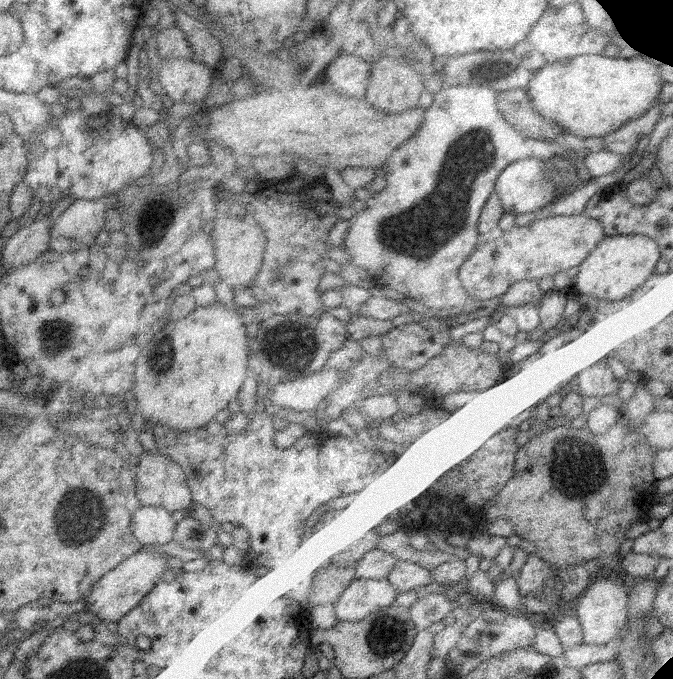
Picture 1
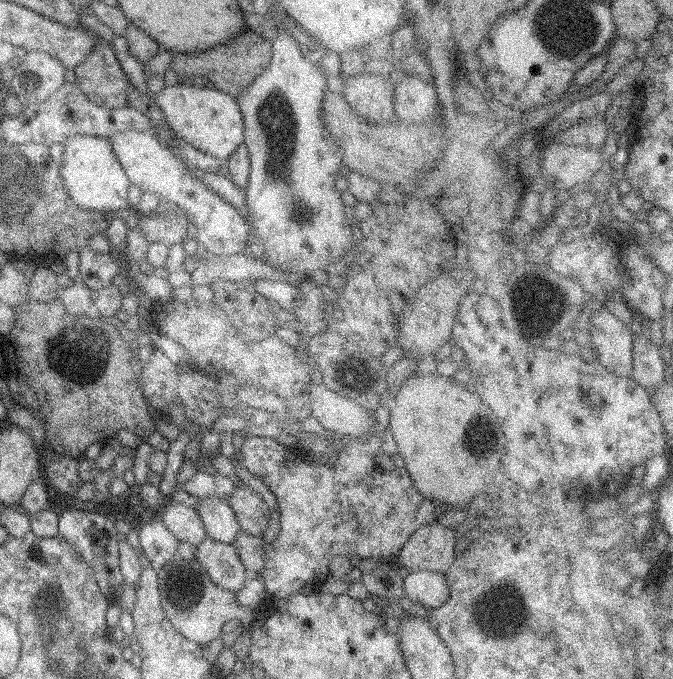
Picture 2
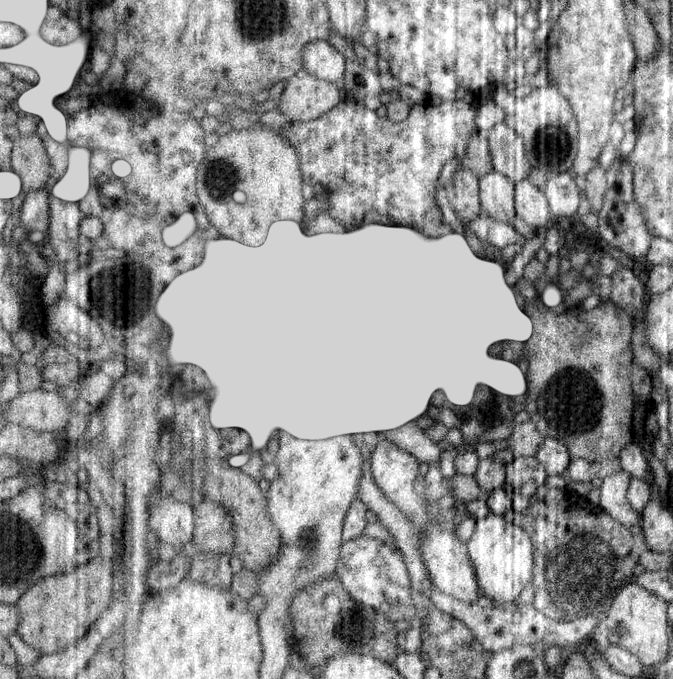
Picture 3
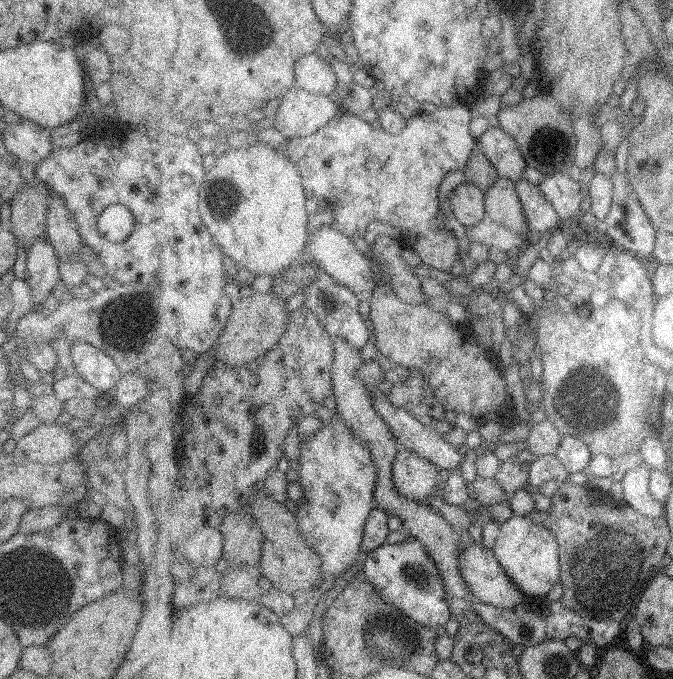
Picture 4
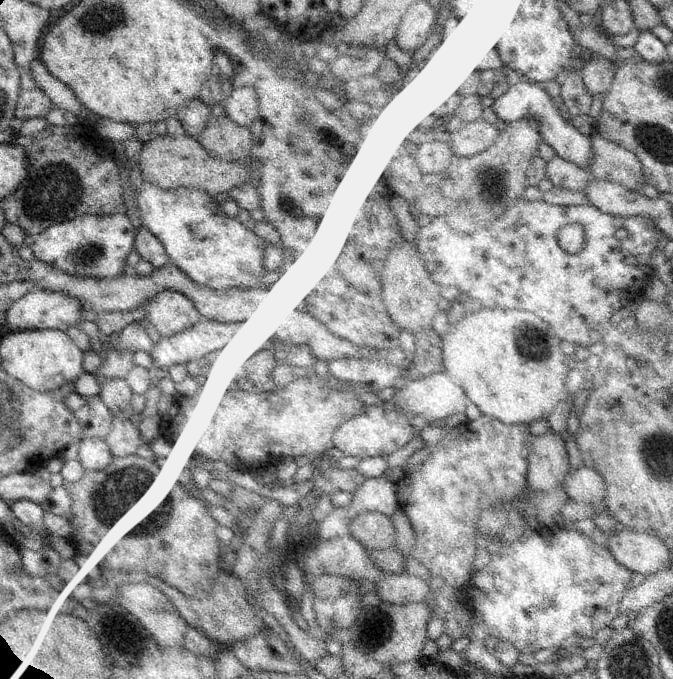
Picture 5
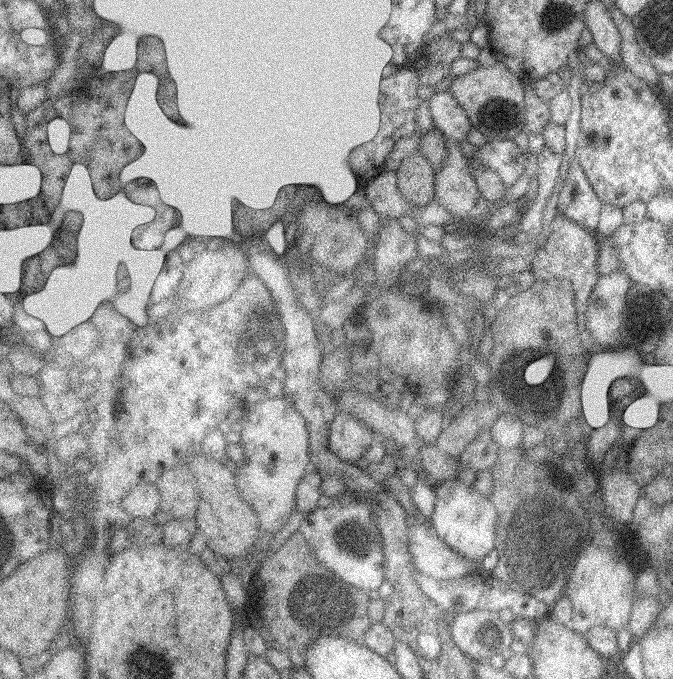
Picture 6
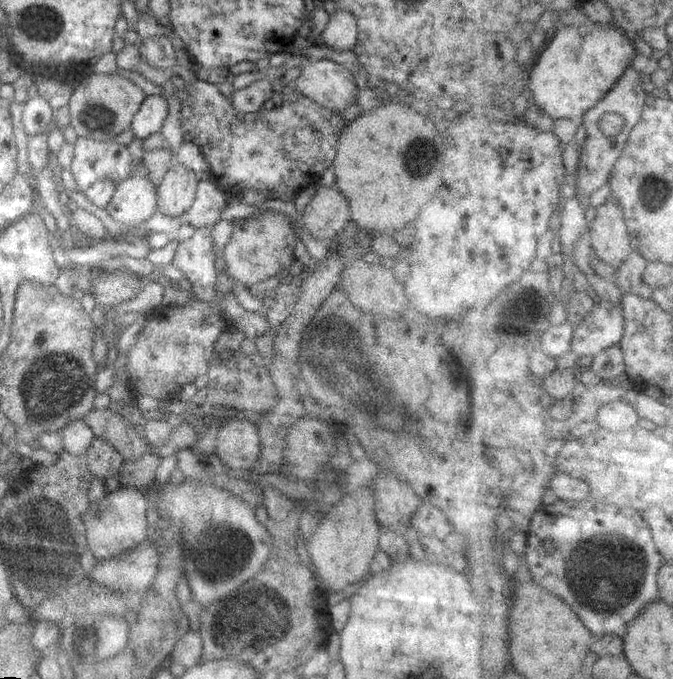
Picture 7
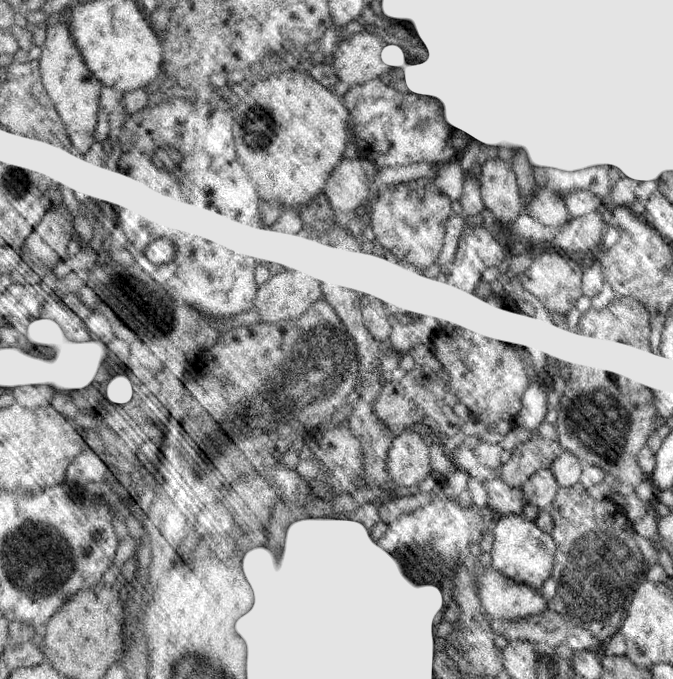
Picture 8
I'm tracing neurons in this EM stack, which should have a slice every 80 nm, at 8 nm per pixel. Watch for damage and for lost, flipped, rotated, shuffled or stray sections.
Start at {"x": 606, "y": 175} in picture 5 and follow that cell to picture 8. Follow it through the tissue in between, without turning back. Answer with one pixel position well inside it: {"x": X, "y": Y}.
{"x": 46, "y": 244}

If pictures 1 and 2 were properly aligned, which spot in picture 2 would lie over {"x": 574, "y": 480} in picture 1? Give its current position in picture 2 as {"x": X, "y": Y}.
{"x": 79, "y": 368}

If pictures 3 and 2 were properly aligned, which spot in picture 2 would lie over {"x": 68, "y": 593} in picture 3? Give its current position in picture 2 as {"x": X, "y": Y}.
{"x": 489, "y": 2}

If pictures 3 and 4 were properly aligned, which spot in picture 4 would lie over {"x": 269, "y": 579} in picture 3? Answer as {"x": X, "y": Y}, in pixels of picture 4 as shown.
{"x": 298, "y": 596}

